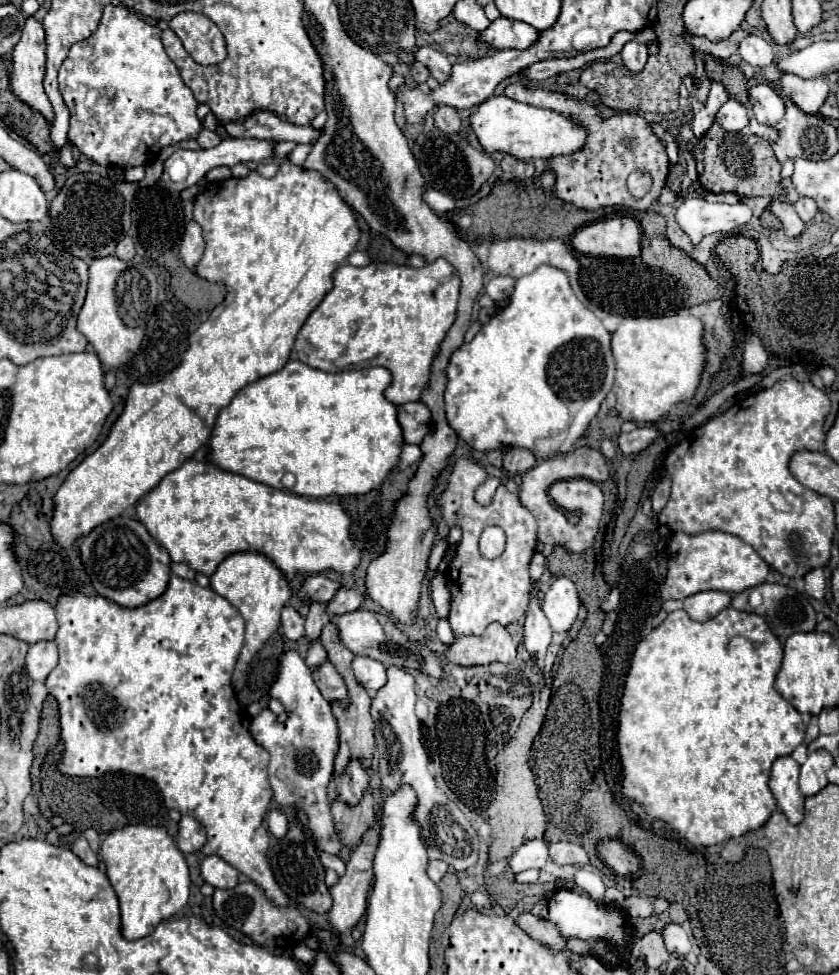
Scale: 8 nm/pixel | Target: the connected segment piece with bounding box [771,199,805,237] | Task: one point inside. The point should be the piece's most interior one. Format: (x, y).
(785, 212)

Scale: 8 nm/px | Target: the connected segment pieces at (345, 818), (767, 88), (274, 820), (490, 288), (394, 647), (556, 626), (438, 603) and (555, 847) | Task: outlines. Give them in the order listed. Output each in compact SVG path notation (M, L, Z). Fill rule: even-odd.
M365 791L363 799L357 805L347 805L341 799L335 799L331 803L337 831L341 831L341 841L347 847L355 847L361 841L361 835L373 825L375 803L377 803L377 797L371 791Z
M755 83L749 87L749 101L759 123L777 125L785 115L783 99L769 83Z
M273 809L269 811L269 817L267 817L267 825L269 825L269 831L275 835L275 837L283 837L287 833L287 815L281 811L281 809Z
M499 275L499 277L493 277L485 289L485 293L493 299L493 301L503 301L507 299L511 293L513 293L513 285L515 285L515 279L513 277L507 277L507 275Z
M357 609L357 611L351 611L351 613L333 615L331 623L337 625L341 643L349 651L353 651L355 655L365 655L365 657L377 659L385 665L397 665L397 667L405 667L405 669L419 669L421 673L437 677L437 679L441 677L439 659L425 645L421 645L417 641L409 641L409 637L385 615Z
M559 577L547 589L541 609L549 619L551 629L557 633L565 633L575 623L579 605L581 603L579 603L579 595L575 591L573 581L569 581L567 577Z
M437 573L431 581L431 599L435 603L435 609L437 609L437 615L439 617L445 617L449 613L449 603L451 603L451 595L449 595L449 589L447 589L447 581L445 581L445 575Z
M549 843L549 857L557 865L587 865L589 857L581 845L575 843Z

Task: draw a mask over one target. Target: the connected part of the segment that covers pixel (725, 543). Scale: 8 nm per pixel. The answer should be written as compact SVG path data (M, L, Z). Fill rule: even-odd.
M705 531L695 537L673 533L667 545L667 557L669 571L661 589L663 599L685 599L707 589L727 591L735 595L749 587L761 585L769 573L769 565L757 555L757 551L753 551L753 547L749 547L735 535L721 531Z

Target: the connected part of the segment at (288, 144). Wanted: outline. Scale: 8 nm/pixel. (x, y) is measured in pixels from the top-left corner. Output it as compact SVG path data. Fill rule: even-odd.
M279 141L279 143L273 147L273 159L285 161L293 149L295 149L295 143L293 143L293 141Z

